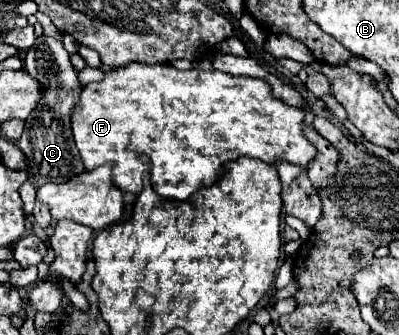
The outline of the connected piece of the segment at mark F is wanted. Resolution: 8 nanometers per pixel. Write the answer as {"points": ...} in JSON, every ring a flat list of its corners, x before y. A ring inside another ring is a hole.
{"points":[[141,62,113,68,105,74,103,82,87,84,71,116,75,144,85,170,109,162,113,164,113,182,123,192,139,194,145,184,151,184,159,196,173,200,187,200,193,192,209,188,217,178,221,178,225,164,241,156,261,158,267,164,281,160,307,168,309,162,317,158,317,148,303,134,303,120,305,112,275,98,271,86,261,78,231,76,219,70,181,72,169,64],[141,154,149,158,149,164,141,162]]}

